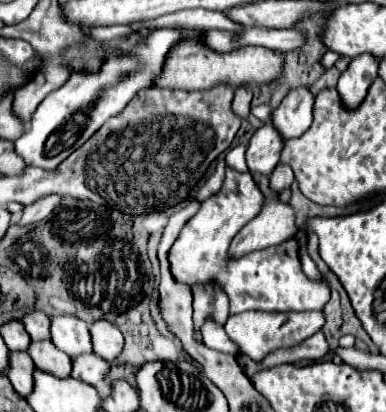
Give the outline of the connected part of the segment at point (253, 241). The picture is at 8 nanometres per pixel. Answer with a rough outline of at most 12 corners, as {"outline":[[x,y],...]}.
{"outline":[[254,177],[266,205],[232,239],[228,257],[288,241],[296,233],[294,211]]}

